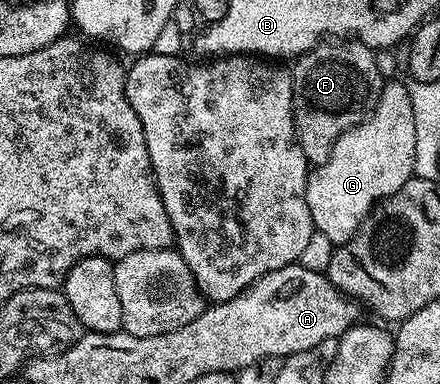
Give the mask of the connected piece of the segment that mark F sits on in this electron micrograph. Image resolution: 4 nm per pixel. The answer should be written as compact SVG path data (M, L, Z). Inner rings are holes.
M355 39L321 43L295 58L293 65L290 72L296 140L313 166L322 165L332 154L336 140L372 114L386 81L375 66L373 50Z

